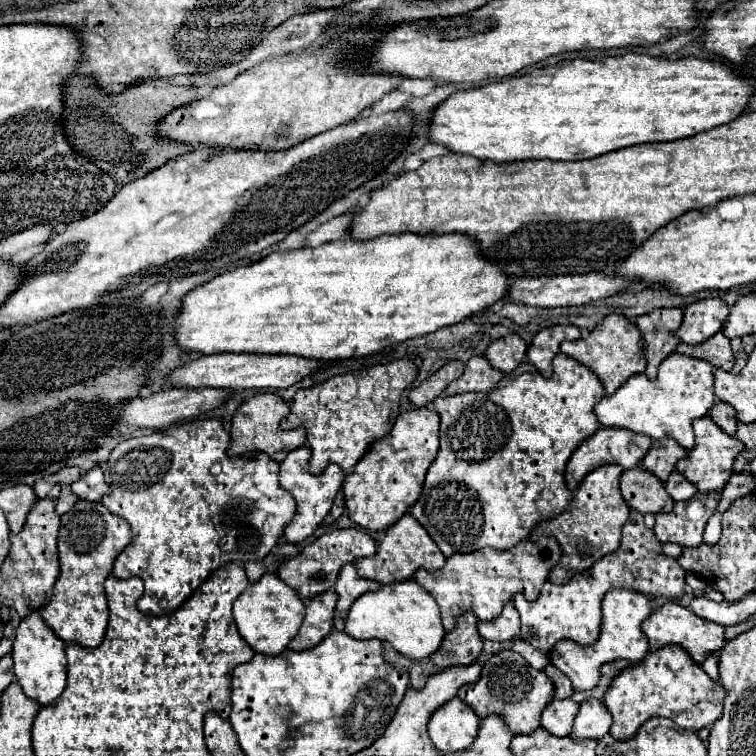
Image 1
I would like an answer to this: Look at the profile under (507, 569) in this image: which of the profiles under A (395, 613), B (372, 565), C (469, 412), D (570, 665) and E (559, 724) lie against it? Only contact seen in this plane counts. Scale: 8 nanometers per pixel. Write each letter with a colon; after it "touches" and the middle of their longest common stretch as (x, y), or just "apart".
A: touches (434, 600)
B: touches (430, 571)
C: touches (486, 547)
D: apart
E: apart

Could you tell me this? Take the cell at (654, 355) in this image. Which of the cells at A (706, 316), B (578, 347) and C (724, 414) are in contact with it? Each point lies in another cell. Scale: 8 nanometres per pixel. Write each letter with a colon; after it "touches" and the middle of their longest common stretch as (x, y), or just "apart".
A: touches (679, 326)
B: touches (643, 345)
C: apart

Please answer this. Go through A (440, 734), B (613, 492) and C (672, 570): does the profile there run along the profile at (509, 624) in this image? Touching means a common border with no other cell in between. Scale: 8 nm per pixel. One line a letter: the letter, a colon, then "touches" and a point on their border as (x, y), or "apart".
A: apart
B: apart
C: touches (519, 616)

